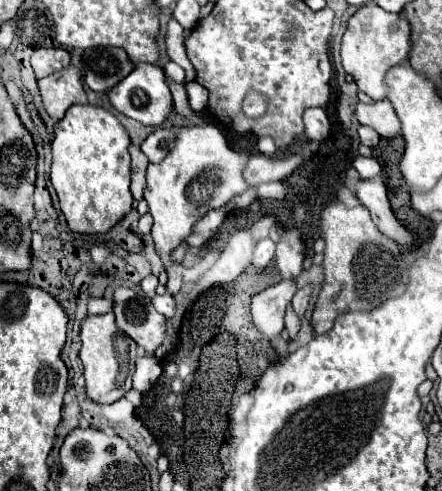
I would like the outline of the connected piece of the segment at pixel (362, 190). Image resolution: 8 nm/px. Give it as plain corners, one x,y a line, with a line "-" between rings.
370,179
370,181
358,181
356,183
356,197
358,201
370,211
372,219
376,221
378,229
388,235
390,239
394,239
396,243
410,247
410,243
414,241
414,235
404,229
398,219
394,217
390,203
388,203
388,195
386,195
386,187
382,181

